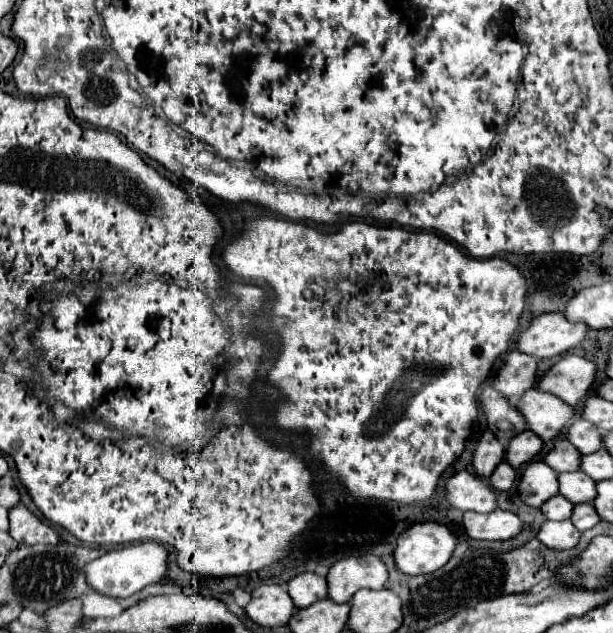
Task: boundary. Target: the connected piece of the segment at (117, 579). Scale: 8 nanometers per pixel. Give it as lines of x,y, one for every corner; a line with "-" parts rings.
138,542
118,550
110,550
98,560
86,564
86,580
90,580
90,586
100,594
114,598
126,598
150,584
158,584
166,576
166,572
168,572
168,550
158,542

